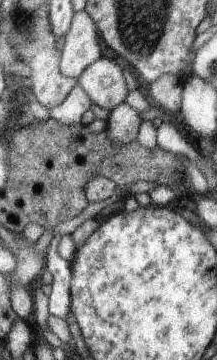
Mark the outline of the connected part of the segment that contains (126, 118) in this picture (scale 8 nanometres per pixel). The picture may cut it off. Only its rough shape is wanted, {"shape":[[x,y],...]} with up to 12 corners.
{"shape":[[125,101],[106,121],[109,138],[133,142],[140,133],[140,115]]}

